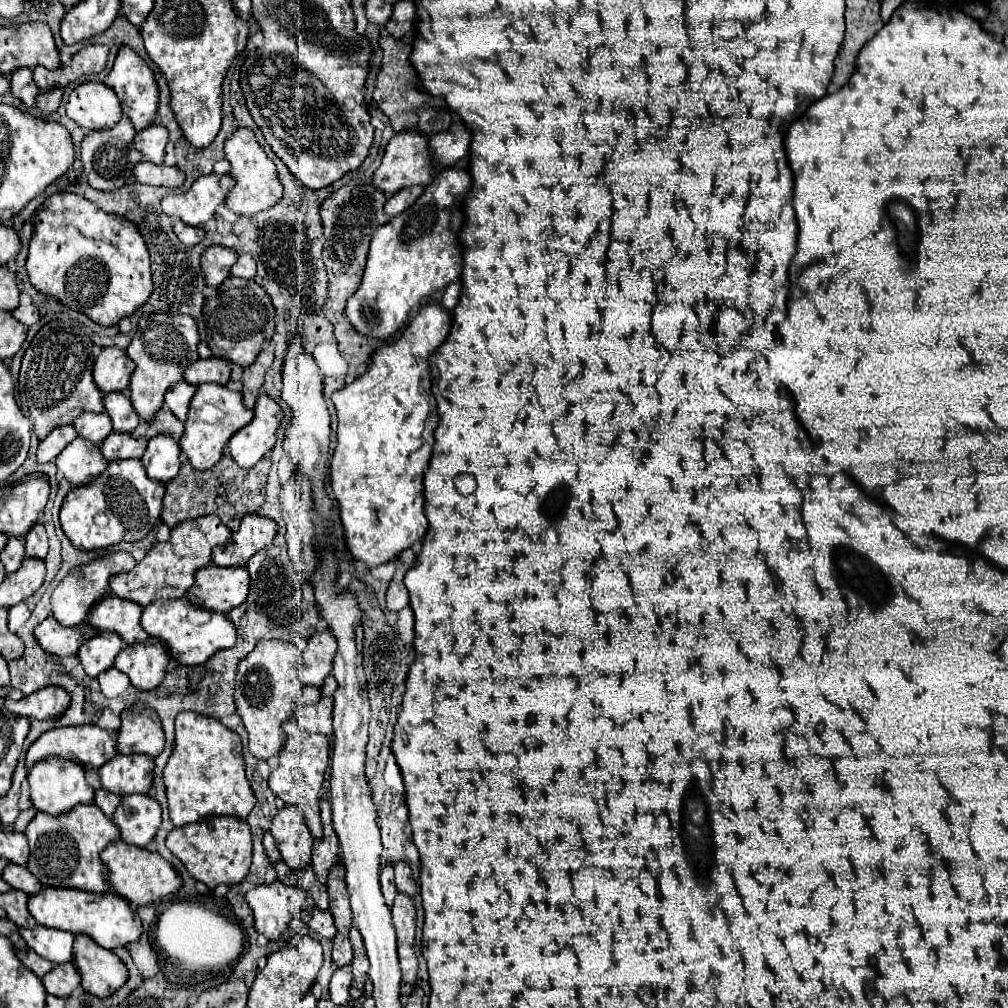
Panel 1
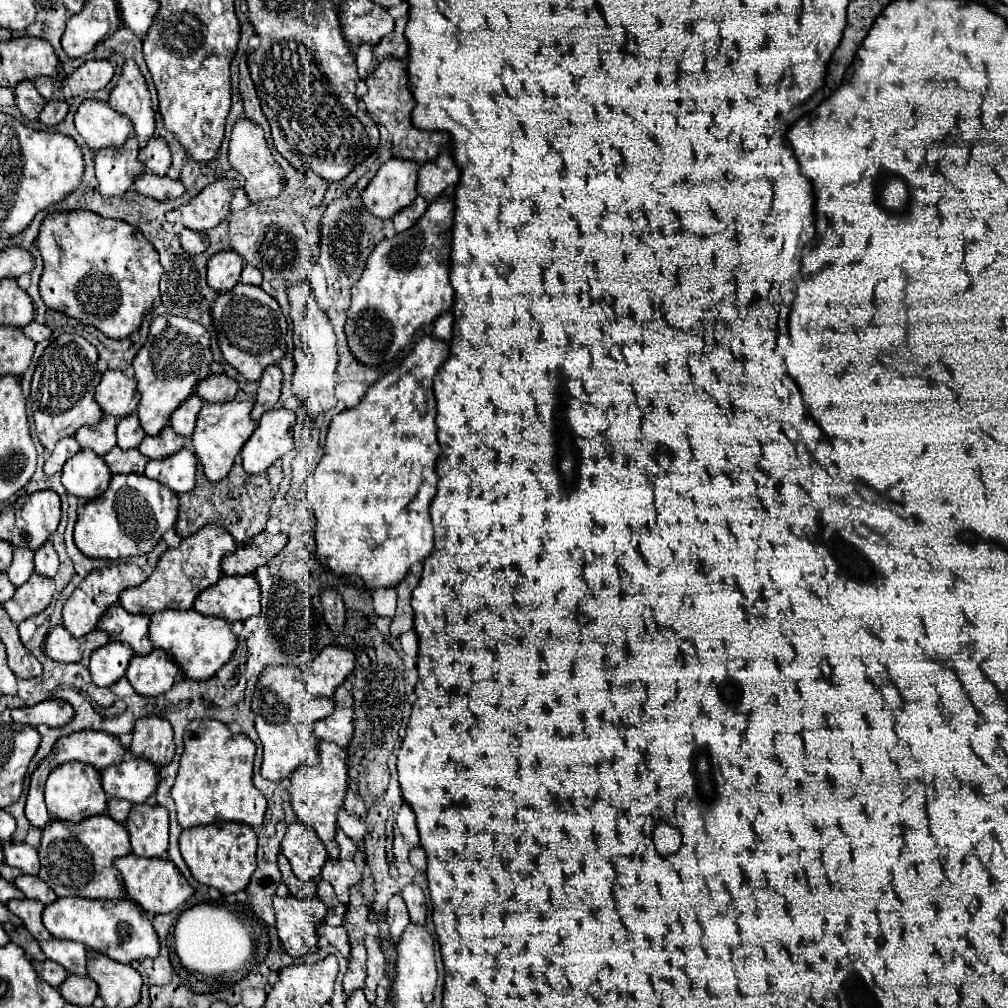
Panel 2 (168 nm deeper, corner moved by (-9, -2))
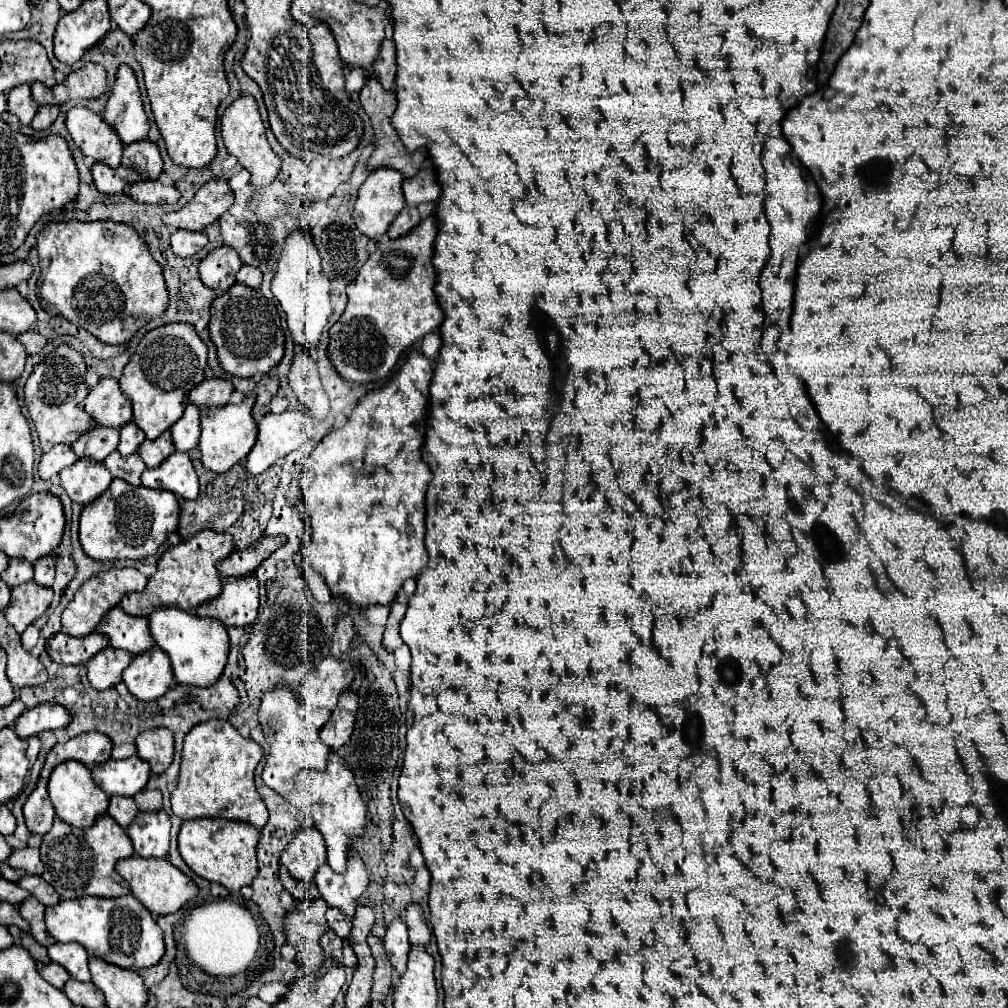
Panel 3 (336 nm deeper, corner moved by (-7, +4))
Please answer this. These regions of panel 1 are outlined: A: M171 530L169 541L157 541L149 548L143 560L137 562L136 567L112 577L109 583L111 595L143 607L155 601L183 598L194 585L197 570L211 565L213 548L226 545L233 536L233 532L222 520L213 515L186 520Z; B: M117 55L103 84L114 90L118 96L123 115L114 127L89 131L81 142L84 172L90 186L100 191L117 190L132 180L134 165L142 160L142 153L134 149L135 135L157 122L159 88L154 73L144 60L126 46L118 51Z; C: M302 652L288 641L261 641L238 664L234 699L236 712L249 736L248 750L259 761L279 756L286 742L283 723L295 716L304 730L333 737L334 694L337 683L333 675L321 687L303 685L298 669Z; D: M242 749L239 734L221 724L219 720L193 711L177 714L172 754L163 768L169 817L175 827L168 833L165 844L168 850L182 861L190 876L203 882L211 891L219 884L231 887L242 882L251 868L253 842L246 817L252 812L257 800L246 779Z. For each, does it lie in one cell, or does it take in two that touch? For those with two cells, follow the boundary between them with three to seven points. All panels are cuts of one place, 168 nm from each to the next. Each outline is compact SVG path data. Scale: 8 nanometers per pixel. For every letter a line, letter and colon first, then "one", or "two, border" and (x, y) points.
A: one
B: two, border (123, 115), (129, 119), (137, 132)
C: two, border (320, 687), (318, 700), (315, 703), (302, 705), (294, 715)
D: two, border (245, 819), (234, 815), (211, 815), (207, 818), (175, 827)

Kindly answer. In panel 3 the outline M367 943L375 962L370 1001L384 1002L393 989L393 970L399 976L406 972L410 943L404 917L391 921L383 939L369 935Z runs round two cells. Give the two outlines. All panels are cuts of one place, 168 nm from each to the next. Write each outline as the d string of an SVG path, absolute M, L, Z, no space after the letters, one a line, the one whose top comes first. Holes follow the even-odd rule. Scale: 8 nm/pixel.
M404 917L394 918L388 925L385 936L382 939L387 958L397 975L406 972L410 943L408 928Z
M369 935L367 943L375 962L373 985L370 991L370 1001L384 1002L393 989L393 966L387 958L383 941L377 936Z

